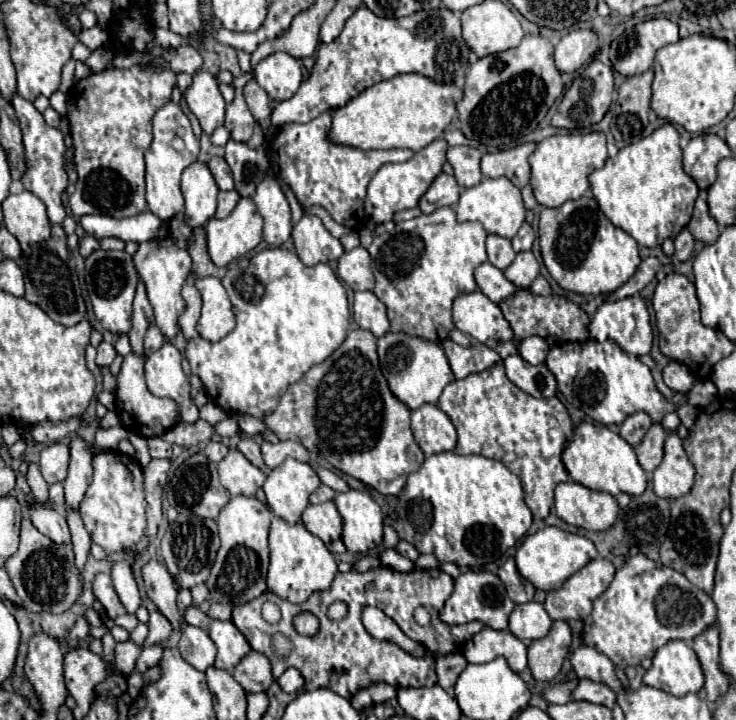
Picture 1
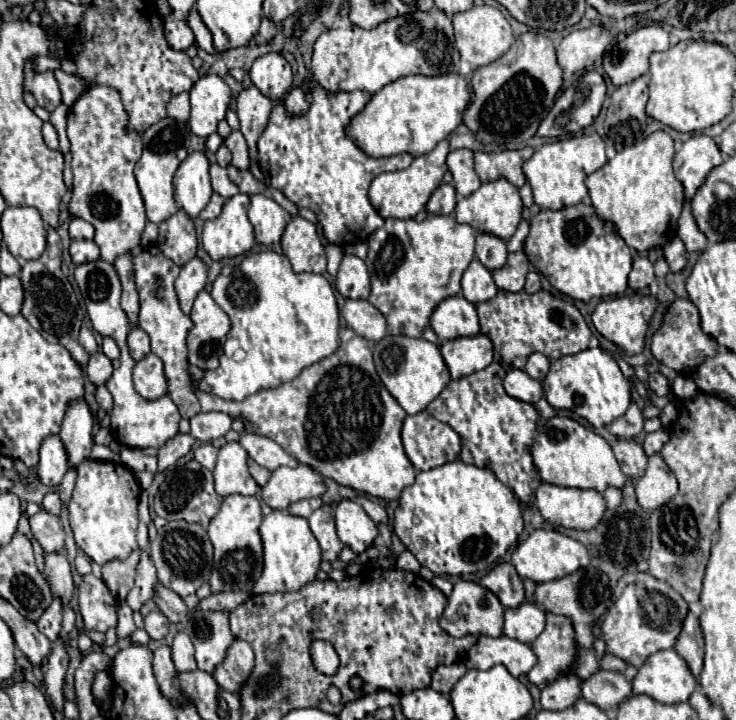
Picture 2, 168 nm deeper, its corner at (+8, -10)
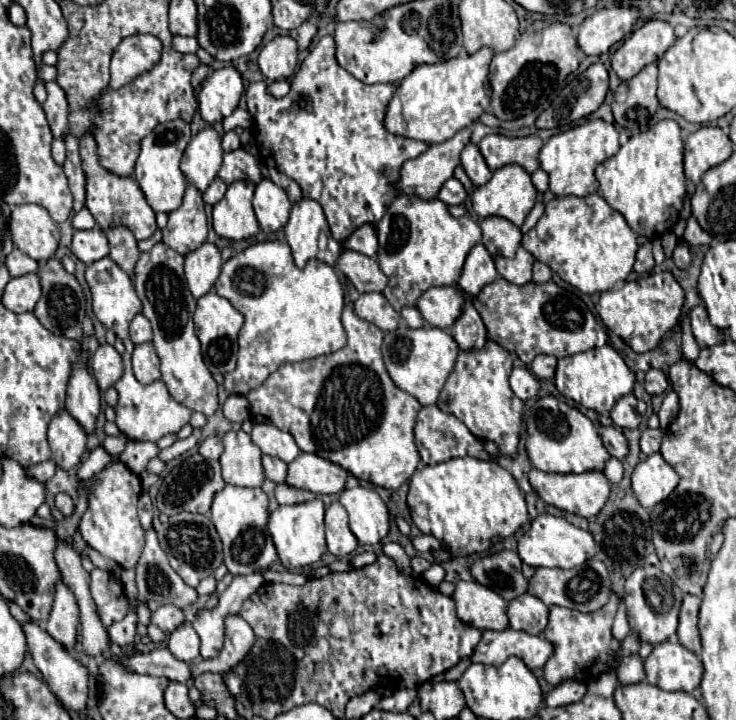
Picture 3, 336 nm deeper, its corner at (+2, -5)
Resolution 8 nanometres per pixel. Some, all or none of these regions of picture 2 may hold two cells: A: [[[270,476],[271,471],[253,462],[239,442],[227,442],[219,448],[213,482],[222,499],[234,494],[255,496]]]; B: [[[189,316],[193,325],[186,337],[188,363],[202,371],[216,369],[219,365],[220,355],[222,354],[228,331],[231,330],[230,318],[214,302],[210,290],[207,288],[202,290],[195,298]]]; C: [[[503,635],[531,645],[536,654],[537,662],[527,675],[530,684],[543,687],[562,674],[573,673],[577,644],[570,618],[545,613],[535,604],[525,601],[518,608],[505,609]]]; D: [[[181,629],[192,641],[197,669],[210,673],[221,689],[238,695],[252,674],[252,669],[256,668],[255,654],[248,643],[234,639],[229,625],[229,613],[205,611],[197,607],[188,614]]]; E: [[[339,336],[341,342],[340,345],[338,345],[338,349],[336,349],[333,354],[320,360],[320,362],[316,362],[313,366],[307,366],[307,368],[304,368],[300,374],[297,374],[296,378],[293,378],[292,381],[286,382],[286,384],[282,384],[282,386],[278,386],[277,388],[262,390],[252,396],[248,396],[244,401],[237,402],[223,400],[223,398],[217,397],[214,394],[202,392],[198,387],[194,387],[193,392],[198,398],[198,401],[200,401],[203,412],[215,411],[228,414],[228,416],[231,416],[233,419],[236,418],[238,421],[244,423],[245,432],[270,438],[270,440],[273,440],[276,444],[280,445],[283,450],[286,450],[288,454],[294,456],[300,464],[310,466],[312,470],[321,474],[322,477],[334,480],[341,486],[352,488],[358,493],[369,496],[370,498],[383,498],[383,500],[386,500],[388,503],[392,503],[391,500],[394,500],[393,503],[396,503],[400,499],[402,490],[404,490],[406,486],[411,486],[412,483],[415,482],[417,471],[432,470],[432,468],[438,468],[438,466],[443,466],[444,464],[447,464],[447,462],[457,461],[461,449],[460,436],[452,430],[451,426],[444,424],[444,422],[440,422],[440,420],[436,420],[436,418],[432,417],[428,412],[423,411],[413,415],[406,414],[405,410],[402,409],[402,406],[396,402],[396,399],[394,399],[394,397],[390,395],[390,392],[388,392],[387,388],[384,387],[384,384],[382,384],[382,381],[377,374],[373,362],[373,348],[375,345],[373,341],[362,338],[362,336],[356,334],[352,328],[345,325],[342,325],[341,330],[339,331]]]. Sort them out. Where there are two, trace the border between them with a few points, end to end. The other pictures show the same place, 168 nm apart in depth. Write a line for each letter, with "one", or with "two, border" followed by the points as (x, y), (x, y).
A: two, border (249, 458), (246, 461), (246, 465), (251, 477), (259, 488)
B: one
C: two, border (545, 613), (543, 630), (531, 644)
D: two, border (235, 639), (227, 649), (225, 658), (211, 674)
E: two, border (406, 414), (401, 423), (400, 438), (405, 455), (416, 471)

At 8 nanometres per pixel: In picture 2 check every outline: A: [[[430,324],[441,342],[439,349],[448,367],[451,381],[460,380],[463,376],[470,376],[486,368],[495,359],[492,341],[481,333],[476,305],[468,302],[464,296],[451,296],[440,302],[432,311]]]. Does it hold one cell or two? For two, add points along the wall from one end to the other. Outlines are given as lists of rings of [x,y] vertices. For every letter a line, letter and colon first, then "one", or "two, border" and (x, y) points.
A: two, border (481, 333), (468, 337), (455, 337), (441, 342)

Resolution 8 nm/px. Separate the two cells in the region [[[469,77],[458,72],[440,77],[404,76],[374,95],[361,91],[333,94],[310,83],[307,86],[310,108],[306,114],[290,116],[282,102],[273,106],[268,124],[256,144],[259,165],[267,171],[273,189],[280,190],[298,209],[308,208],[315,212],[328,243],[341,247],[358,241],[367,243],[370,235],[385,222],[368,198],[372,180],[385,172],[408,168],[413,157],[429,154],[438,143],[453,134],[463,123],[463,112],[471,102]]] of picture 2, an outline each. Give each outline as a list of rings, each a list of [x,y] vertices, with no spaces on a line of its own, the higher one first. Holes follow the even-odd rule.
[[[458,72],[440,77],[422,75],[404,76],[384,86],[358,112],[345,128],[345,133],[357,148],[372,158],[387,158],[408,153],[411,156],[429,154],[438,143],[447,140],[454,130],[463,123],[463,112],[471,102],[470,76],[462,76]]]
[[[315,83],[307,86],[307,98],[310,108],[302,116],[287,114],[283,103],[275,103],[269,115],[268,124],[256,144],[259,153],[259,165],[269,175],[269,185],[280,190],[288,200],[299,208],[308,208],[315,212],[322,226],[324,237],[330,244],[345,247],[351,243],[362,241],[367,243],[370,235],[384,225],[385,219],[376,213],[368,198],[368,189],[372,180],[385,172],[404,170],[413,162],[408,153],[387,158],[372,158],[357,148],[345,133],[345,128],[365,104],[370,101],[371,94],[355,91],[337,94],[326,92]]]

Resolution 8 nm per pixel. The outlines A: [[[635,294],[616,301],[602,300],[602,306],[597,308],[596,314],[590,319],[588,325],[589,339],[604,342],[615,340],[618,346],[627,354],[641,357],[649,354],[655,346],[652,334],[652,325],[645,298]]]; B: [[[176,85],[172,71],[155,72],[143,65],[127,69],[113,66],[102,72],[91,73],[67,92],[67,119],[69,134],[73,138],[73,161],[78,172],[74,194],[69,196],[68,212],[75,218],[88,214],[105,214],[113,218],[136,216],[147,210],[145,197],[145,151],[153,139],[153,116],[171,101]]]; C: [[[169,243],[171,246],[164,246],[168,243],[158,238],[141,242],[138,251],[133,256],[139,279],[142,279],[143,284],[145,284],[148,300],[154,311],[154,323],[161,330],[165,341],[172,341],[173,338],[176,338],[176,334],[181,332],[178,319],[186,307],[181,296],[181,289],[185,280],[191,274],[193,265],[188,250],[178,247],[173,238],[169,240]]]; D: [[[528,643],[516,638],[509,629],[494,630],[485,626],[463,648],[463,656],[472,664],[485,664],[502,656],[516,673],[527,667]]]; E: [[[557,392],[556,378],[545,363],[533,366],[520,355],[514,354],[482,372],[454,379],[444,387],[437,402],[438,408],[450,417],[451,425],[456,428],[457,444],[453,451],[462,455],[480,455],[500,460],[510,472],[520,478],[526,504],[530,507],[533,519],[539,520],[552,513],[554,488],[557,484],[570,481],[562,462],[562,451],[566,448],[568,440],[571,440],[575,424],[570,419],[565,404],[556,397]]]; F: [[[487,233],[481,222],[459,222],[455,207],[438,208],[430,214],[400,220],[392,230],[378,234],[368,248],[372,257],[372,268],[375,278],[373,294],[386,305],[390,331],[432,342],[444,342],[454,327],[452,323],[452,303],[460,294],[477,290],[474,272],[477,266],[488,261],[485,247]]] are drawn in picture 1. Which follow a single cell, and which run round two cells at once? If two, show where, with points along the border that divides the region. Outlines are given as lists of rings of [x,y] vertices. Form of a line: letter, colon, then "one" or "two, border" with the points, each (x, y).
A: one
B: one
C: one
D: one
E: two, border (503, 360), (504, 374), (522, 391), (540, 398), (555, 397)
F: one

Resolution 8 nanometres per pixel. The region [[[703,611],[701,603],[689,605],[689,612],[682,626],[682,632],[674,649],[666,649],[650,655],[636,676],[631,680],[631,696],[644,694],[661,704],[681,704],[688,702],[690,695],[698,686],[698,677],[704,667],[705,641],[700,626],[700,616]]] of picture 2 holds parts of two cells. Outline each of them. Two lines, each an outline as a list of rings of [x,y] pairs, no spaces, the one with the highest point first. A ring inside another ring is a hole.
[[[701,603],[689,605],[689,612],[682,626],[682,632],[674,645],[676,652],[688,663],[692,675],[699,677],[704,667],[705,641],[700,626],[703,611]]]
[[[666,649],[650,655],[631,680],[631,696],[644,694],[661,704],[688,702],[698,686],[698,678],[688,669],[688,663],[676,649]]]

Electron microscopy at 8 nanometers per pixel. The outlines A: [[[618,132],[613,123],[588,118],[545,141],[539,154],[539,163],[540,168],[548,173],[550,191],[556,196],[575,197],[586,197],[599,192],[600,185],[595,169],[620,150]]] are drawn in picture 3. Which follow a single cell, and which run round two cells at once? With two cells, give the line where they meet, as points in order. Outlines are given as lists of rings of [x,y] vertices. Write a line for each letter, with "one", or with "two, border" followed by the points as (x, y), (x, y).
A: one

